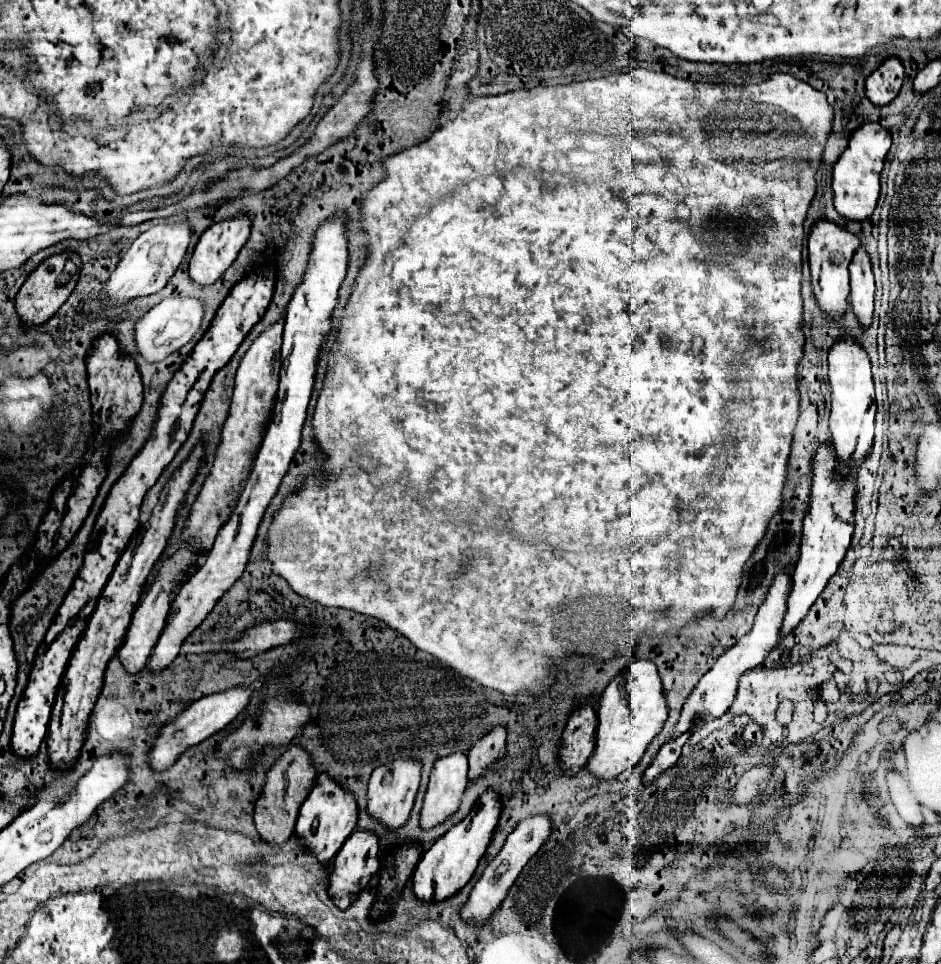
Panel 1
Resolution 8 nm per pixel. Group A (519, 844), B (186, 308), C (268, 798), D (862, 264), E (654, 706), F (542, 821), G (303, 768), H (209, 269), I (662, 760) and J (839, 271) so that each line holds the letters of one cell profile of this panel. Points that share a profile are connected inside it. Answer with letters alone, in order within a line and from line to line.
A F
B
C G
D
E
H
I
J

